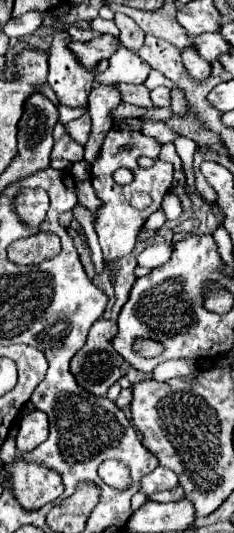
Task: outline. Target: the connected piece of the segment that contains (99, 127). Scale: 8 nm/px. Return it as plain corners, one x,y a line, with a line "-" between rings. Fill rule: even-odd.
95,86
89,94
89,114
93,120
93,130
89,136
89,142
85,144
85,160
93,164
93,160
99,156
101,142
105,140
105,134
113,128
113,110
121,104
119,92
109,86

